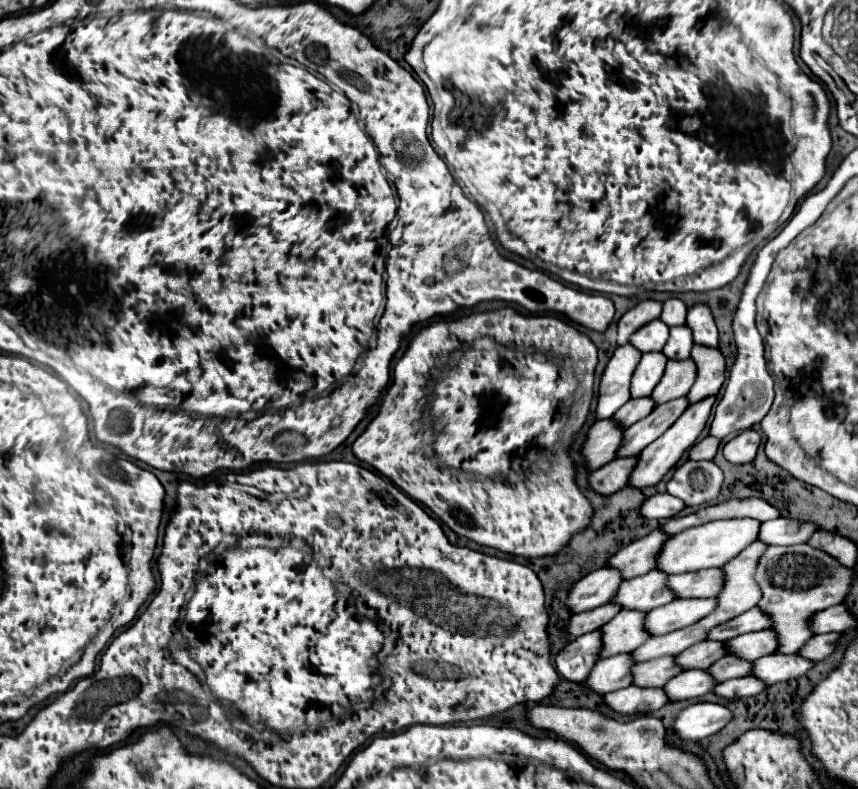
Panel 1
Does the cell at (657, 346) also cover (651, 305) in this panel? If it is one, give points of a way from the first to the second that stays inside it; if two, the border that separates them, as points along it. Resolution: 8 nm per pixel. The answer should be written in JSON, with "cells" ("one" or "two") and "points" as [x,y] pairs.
{"cells":"two","points":[[628,343],[629,338],[635,332],[637,332],[637,330],[644,328],[647,324],[653,323],[653,320],[660,319]]}

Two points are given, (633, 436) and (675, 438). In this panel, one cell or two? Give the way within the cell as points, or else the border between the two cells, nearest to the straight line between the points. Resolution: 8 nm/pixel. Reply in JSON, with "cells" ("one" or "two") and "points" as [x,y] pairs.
{"cells":"two","points":[[638,457],[646,447],[649,447],[649,444],[652,444],[661,434],[668,431],[684,412]]}

